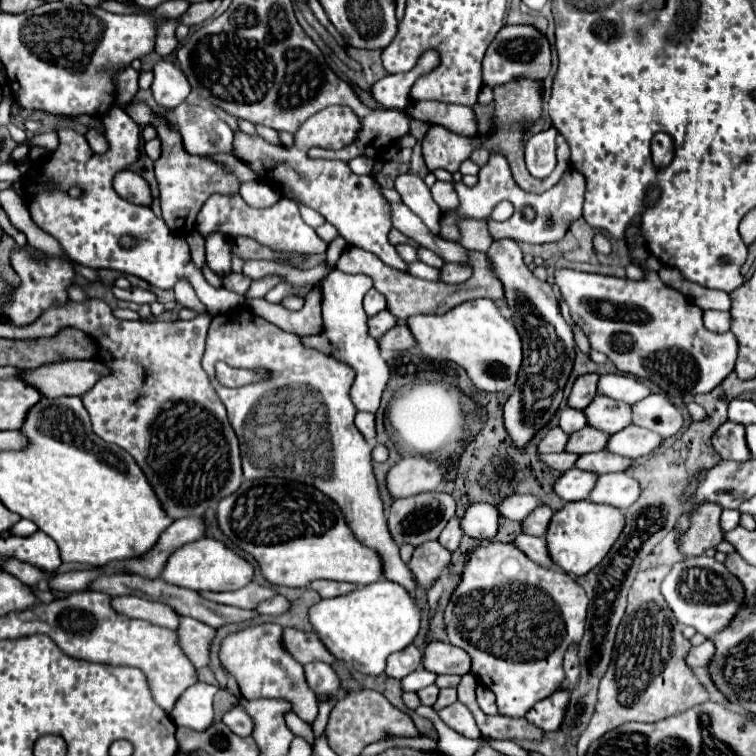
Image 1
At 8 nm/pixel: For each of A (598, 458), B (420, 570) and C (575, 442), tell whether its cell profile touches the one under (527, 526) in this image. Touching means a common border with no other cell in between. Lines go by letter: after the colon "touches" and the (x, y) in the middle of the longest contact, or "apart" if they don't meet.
A: apart
B: apart
C: apart

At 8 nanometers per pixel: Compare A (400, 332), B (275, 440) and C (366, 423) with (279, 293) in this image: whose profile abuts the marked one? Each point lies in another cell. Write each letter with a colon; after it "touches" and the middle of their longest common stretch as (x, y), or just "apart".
A: touches (379, 348)
B: touches (337, 360)
C: touches (366, 411)

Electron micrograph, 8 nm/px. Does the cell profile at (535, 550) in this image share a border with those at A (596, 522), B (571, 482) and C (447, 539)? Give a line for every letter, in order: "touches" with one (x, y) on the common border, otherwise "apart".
A: touches (548, 552)
B: apart
C: apart

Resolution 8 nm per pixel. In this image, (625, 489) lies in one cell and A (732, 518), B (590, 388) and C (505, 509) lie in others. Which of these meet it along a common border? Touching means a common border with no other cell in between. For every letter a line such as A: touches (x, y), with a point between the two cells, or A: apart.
A: apart
B: apart
C: apart

